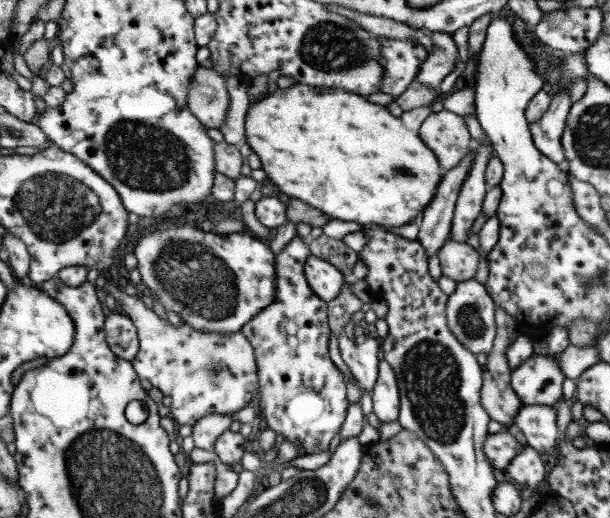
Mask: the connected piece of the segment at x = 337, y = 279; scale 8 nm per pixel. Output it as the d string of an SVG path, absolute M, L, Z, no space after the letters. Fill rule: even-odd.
M309 256L303 264L303 275L313 294L324 303L333 300L342 287L343 275L325 260Z

